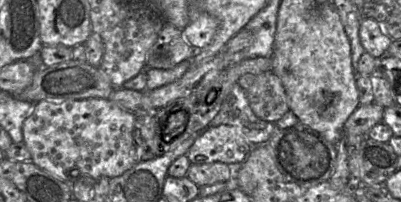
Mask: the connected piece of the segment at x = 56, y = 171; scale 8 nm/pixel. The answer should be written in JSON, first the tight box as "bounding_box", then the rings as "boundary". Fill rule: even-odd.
{"bounding_box":[22,98,138,184],"boundary":[[[108,98],[47,99],[35,104],[33,112],[22,126],[23,142],[37,167],[72,184],[80,177],[113,178],[122,175],[138,161],[133,132],[136,115]]]}

